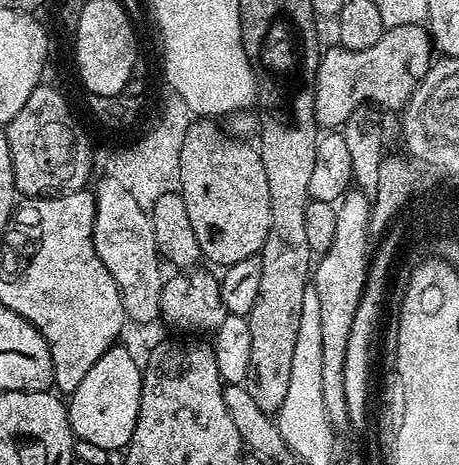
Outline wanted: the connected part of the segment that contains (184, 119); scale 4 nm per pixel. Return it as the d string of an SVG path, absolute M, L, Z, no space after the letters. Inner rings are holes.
M172 90L166 94L161 110L169 115L162 118L155 130L149 131L127 146L105 150L101 153L98 151L93 160L96 169L102 175L118 181L132 195L137 204L148 212L156 204L157 199L176 183L181 146L184 145L185 134L188 133L188 128L195 118L181 96Z

